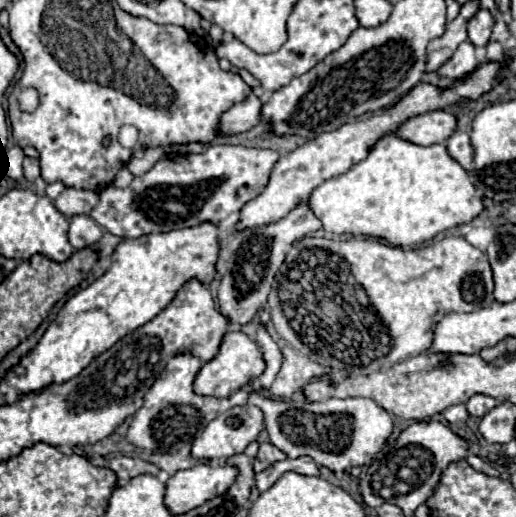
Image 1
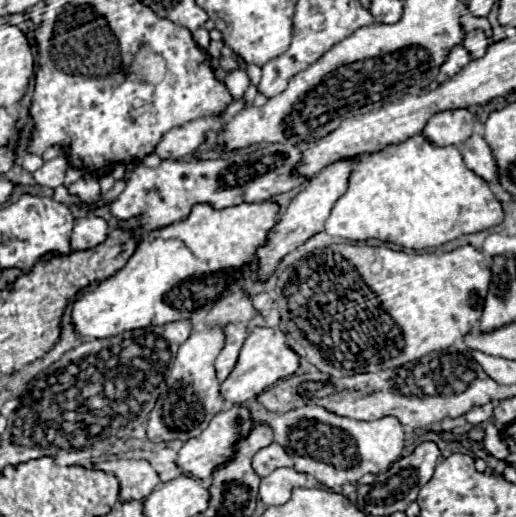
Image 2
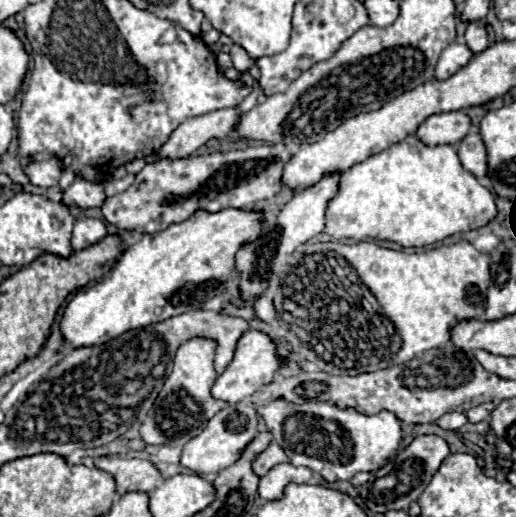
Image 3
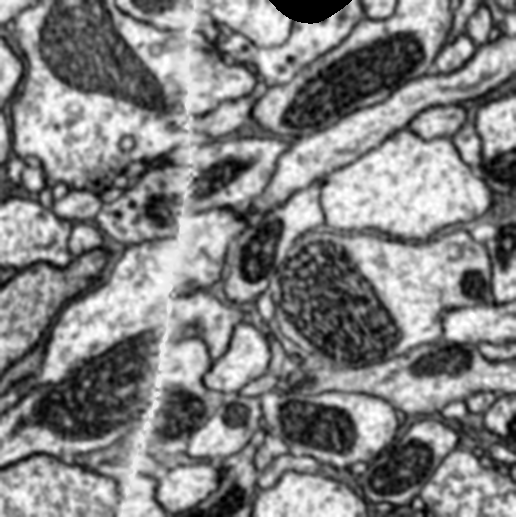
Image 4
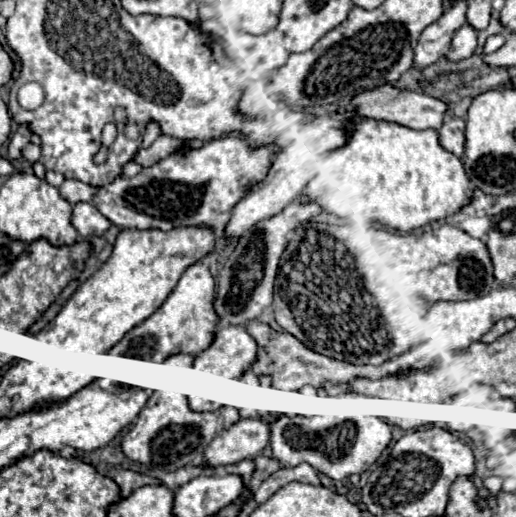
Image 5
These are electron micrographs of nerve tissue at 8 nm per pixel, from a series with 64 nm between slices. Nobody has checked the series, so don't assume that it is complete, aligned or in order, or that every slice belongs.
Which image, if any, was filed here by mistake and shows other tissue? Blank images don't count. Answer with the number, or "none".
none

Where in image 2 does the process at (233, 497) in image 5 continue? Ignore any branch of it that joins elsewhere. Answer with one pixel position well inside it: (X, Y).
(183, 499)

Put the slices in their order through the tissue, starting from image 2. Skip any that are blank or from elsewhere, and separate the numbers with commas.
2, 3, 4, 1, 5

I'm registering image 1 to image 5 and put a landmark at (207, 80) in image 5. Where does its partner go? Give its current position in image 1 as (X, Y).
(203, 87)

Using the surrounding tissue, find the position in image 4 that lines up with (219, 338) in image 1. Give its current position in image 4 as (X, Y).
(220, 331)

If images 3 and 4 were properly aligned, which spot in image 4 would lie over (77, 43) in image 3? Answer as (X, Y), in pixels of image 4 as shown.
(76, 50)

